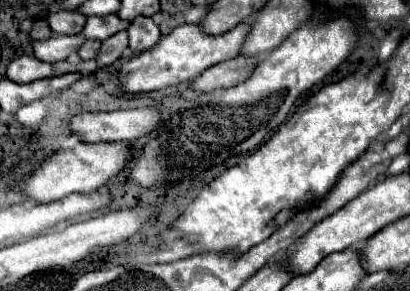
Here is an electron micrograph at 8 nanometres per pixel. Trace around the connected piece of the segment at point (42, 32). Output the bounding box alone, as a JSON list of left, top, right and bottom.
[30,19,54,39]

